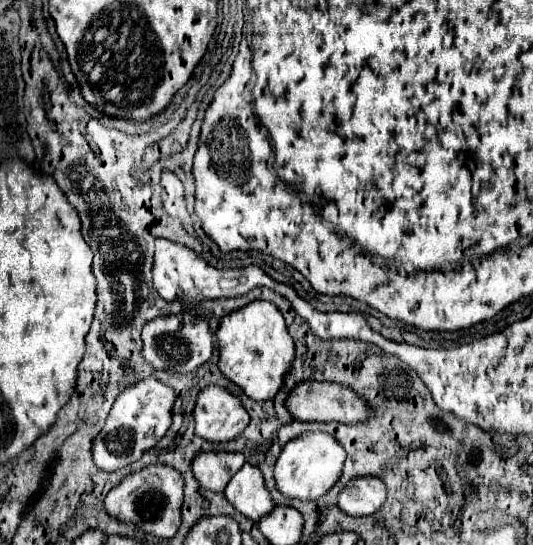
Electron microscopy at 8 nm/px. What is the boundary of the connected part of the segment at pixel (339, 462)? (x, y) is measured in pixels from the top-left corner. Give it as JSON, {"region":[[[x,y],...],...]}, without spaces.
{"region":[[[304,432],[292,438],[280,452],[274,464],[274,480],[276,488],[288,496],[298,500],[316,500],[324,496],[330,486],[340,478],[342,466],[346,460],[344,448],[326,432]]]}

